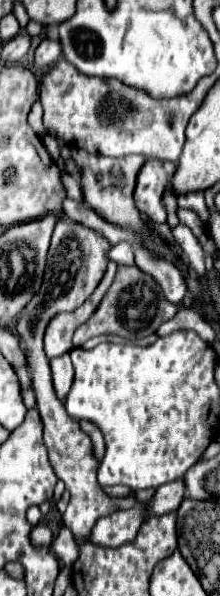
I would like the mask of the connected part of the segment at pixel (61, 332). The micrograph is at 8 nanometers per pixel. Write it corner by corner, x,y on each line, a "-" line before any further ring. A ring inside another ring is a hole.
109,262
101,284
97,286
97,290
77,310
61,312
61,316
55,316
55,318
49,320
49,326
45,330
45,354
49,358
63,356
63,354
67,354
71,350
71,336
73,336
75,328
79,328
83,322
87,322
91,312
97,310
101,298
105,296
105,292
113,284
117,266
119,266
117,262

